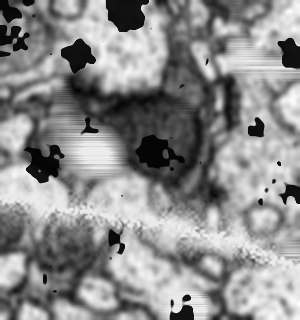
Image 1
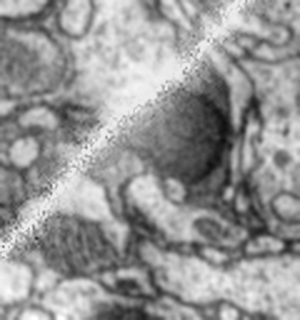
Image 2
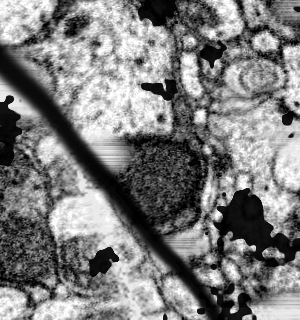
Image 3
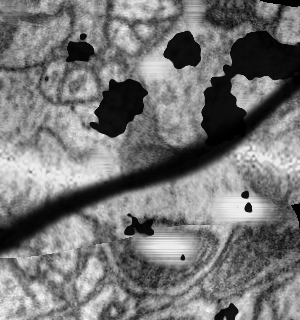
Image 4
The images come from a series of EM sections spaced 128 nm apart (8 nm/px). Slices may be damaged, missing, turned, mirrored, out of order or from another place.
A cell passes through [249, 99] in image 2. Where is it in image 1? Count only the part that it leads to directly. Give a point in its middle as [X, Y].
[201, 52]

